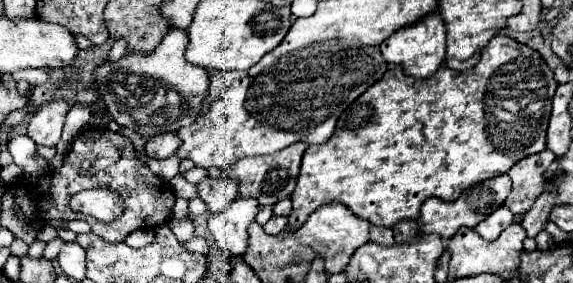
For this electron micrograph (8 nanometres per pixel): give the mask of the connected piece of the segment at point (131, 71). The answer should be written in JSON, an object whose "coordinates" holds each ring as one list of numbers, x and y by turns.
{"coordinates":[[172,29,154,53,130,53,120,61,102,63,96,69,94,81,98,83,102,103,118,125,130,127,144,137,152,137,158,133,178,131,198,119,202,103,208,97,208,71,186,61,186,47,188,33]]}

